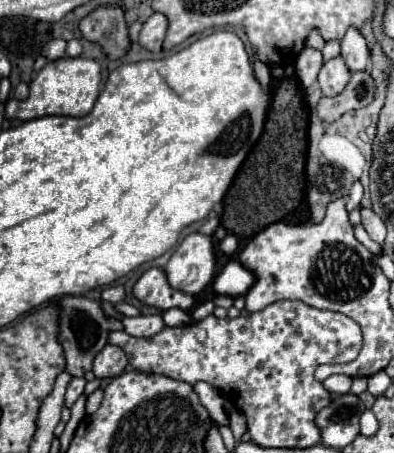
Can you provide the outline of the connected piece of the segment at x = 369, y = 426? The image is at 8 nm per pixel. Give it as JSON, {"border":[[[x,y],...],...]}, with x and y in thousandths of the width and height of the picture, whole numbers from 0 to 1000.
{"border":[[[924,907],[919,925],[914,925],[914,943],[919,943],[914,956],[919,956],[924,965],[944,965],[944,960],[959,951],[959,929],[954,929],[954,921],[949,921],[944,907]]]}

